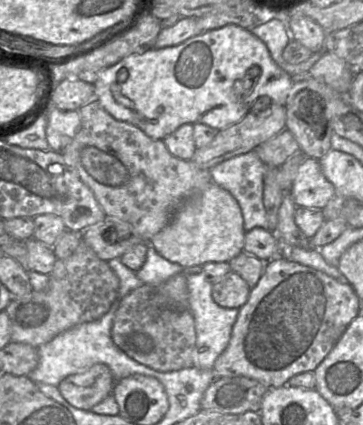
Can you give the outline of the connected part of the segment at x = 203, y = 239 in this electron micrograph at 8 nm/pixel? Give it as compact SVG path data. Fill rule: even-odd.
M212 183L204 191L185 199L149 244L168 261L188 268L208 262L229 262L243 252L245 233L238 202L227 190Z

